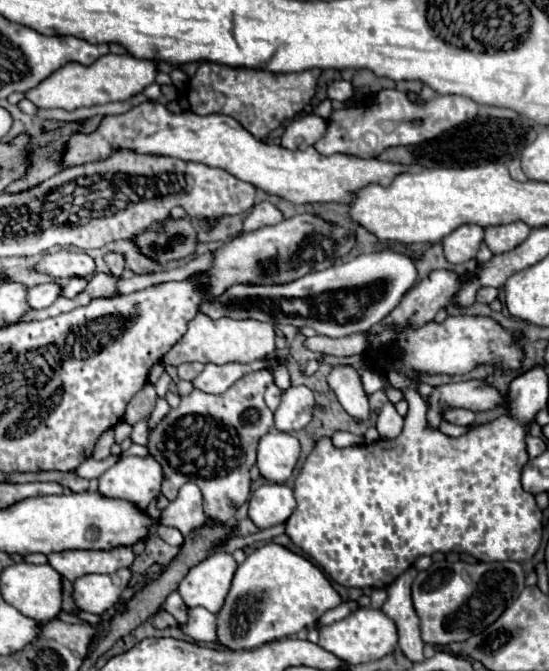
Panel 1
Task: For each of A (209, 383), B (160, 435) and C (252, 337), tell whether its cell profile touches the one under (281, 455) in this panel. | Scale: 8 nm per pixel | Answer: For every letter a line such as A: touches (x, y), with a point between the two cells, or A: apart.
A: apart
B: touches (258, 443)
C: apart

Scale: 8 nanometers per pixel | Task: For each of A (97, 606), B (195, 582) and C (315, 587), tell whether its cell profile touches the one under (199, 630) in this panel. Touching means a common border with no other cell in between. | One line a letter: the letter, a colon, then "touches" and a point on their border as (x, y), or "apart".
A: apart
B: touches (204, 608)
C: touches (216, 629)

